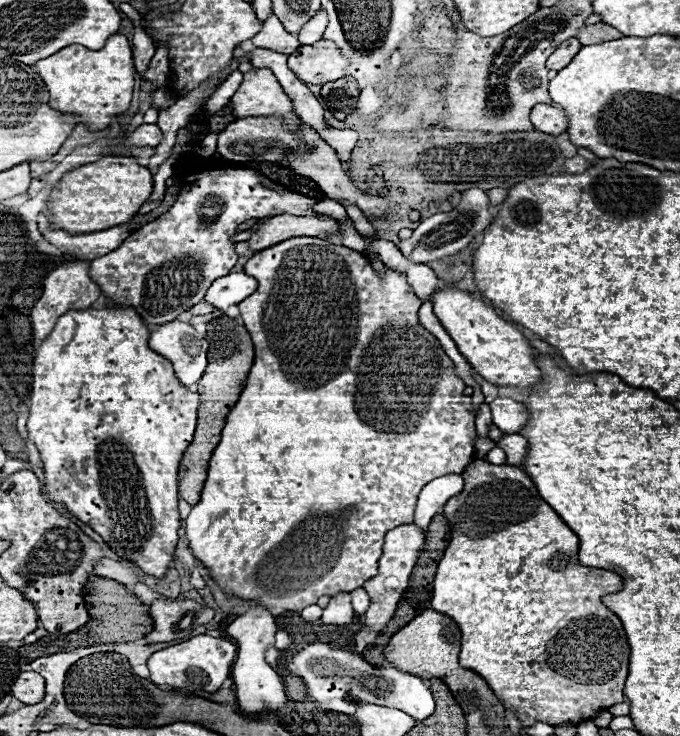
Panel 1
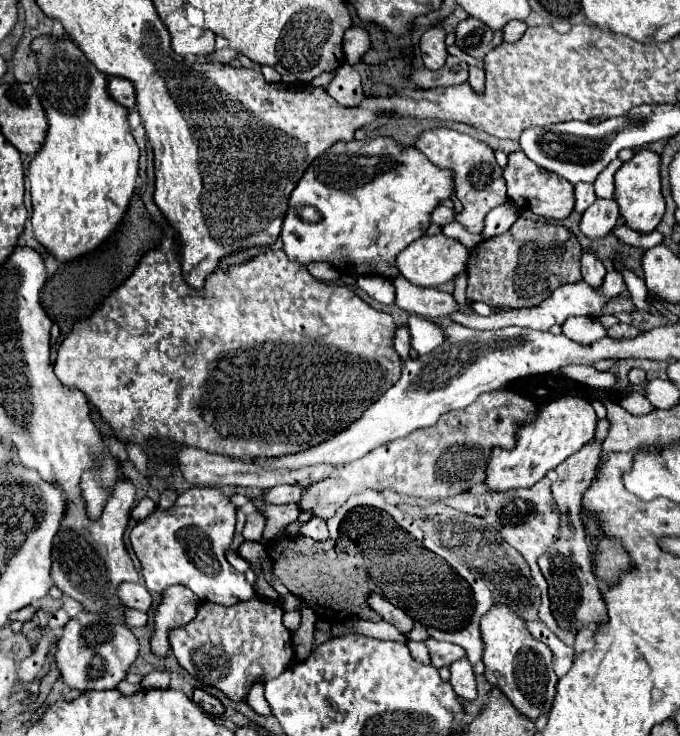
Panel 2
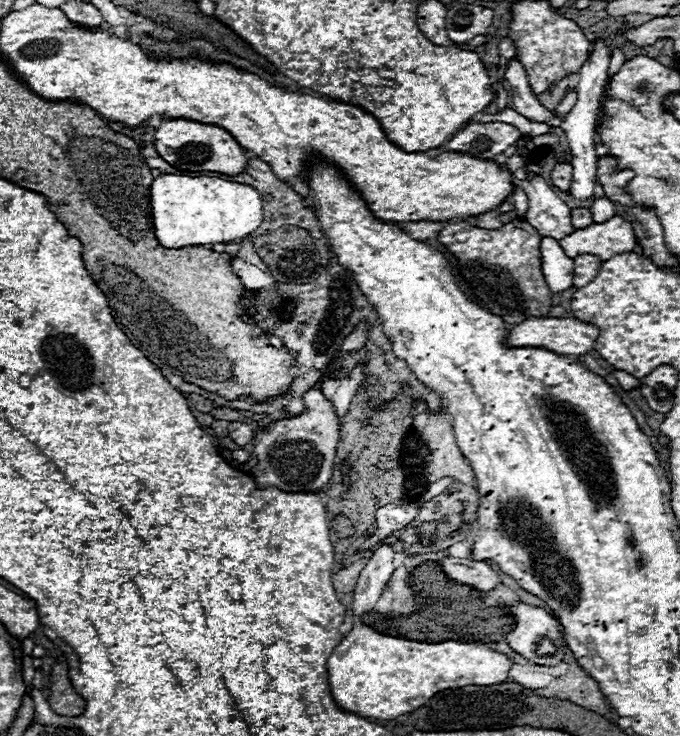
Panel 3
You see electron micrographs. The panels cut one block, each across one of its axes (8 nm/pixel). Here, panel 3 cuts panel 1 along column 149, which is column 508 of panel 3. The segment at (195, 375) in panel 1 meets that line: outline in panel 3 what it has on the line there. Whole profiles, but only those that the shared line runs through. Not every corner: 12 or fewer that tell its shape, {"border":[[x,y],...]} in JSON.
{"border":[[528,318],[510,346],[582,356],[600,330],[578,318]]}

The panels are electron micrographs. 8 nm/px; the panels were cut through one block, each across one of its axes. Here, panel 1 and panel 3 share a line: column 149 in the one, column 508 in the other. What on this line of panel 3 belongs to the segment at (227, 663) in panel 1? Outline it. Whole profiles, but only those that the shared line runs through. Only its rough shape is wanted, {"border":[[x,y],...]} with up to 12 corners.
{"border":[[378,546],[354,628],[326,662],[334,702],[394,720],[440,690],[508,680],[486,646],[384,636],[362,624],[394,570]]}

